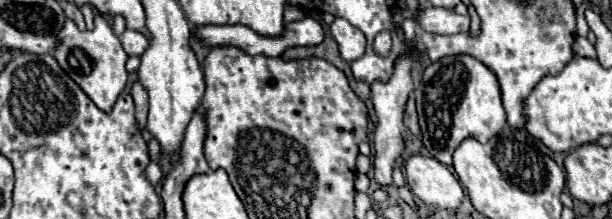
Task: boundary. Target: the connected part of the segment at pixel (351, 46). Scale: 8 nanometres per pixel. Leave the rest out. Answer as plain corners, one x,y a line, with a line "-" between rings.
336,18
332,24
330,24
330,34
332,38
338,42
338,48
340,48
340,54
346,62
354,62
358,60
362,54
364,54
364,46
366,46
366,38
364,34
354,28
348,20
344,18

